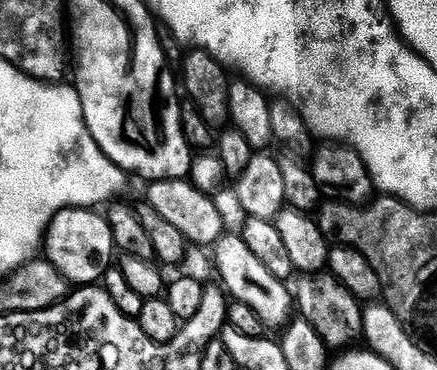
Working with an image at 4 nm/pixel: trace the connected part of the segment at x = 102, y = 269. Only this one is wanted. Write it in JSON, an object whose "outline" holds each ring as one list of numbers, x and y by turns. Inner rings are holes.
{"outline":[[67,208,62,210,48,227,42,245,46,258,74,286,92,286,103,281,109,268,113,267,112,255,118,249,112,237,112,228,99,211,91,208]]}

